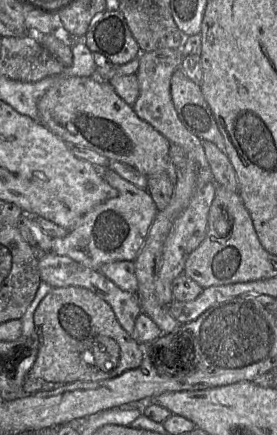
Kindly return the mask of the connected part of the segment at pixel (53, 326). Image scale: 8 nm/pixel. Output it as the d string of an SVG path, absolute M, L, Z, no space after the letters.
M52 288L34 312L34 325L38 336L38 353L33 367L27 374L28 379L43 379L55 384L100 381L138 368L144 357L144 345L122 328L113 309L105 300L86 288Z

